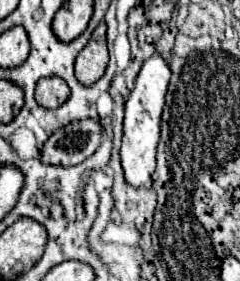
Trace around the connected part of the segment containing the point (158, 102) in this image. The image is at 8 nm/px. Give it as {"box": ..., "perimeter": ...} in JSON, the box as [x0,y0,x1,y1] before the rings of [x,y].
{"box":[121,53,171,185],"perimeter":[[[159,53],[151,55],[139,71],[135,87],[125,103],[125,123],[123,123],[123,143],[121,143],[121,163],[125,169],[125,179],[129,185],[147,185],[155,171],[155,153],[159,145],[159,121],[165,105],[165,93],[169,87],[171,69],[165,57]]]}

